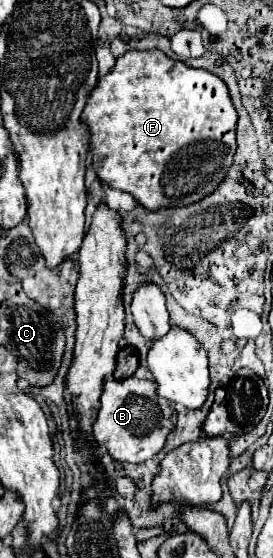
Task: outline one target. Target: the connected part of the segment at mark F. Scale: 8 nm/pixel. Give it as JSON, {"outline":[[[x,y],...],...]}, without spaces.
{"outline":[[[130,50],[98,80],[82,120],[90,126],[92,164],[100,180],[128,192],[148,210],[184,208],[204,200],[226,178],[236,154],[238,114],[222,78],[168,58],[162,50]]]}

